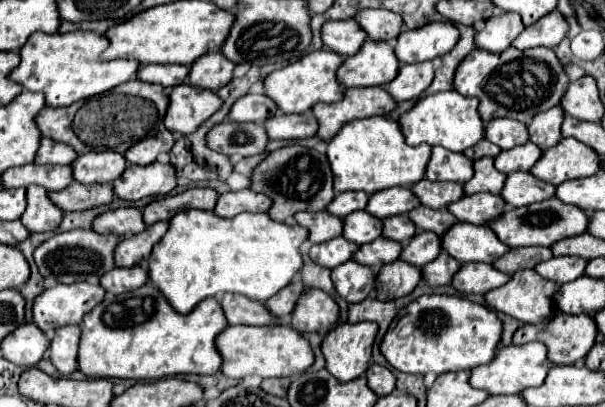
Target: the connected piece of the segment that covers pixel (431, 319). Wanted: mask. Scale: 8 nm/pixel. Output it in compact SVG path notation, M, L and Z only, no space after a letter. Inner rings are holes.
M423 295L409 303L407 313L401 311L401 315L397 315L393 327L389 327L381 343L381 353L397 371L411 375L425 375L431 371L441 375L449 371L475 369L493 361L501 335L503 323L493 309L473 303L465 297ZM403 325L415 327L415 331L407 337L401 337Z

